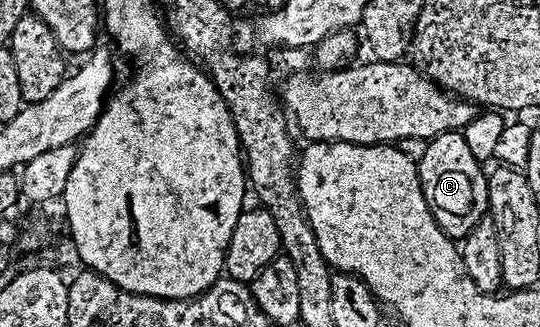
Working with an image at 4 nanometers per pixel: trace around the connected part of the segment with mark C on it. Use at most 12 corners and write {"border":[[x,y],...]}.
{"border":[[460,131],[416,165],[438,226],[466,239],[488,213],[487,176]]}

